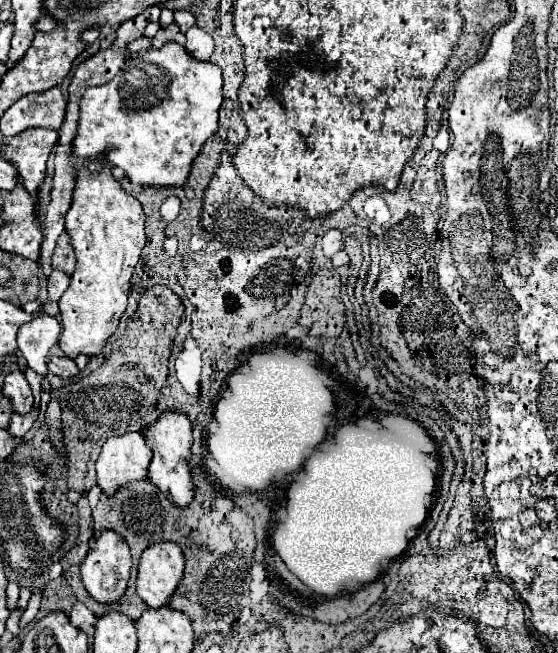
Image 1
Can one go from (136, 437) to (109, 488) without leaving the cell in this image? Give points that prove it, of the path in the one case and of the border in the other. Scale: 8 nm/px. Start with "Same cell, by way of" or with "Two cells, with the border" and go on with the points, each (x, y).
Same cell, by way of (112, 466)

